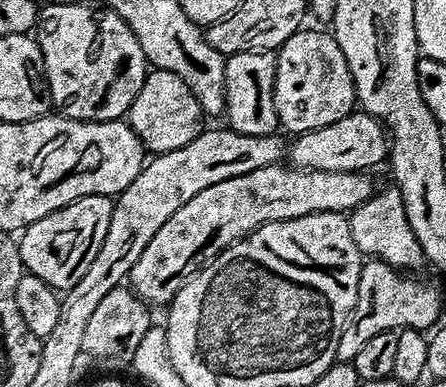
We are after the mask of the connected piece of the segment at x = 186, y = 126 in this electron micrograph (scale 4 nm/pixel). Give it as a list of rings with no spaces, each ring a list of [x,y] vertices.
[[[154,68],[147,71],[144,86],[140,86],[140,94],[132,102],[128,113],[130,128],[140,138],[147,153],[171,152],[180,150],[180,146],[188,146],[192,138],[203,131],[204,113],[192,90],[184,82],[184,78],[176,78],[172,70]]]

